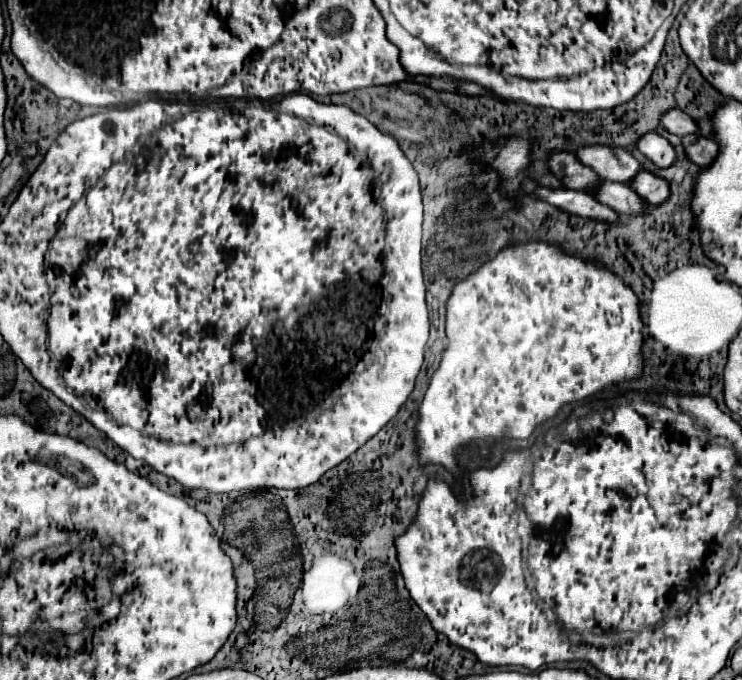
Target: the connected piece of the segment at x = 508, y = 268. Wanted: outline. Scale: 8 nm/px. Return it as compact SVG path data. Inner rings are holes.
M531 241L503 249L477 273L459 281L447 301L449 347L419 407L419 461L423 465L441 463L457 471L455 451L459 447L505 433L525 439L561 405L591 397L617 381L639 377L643 369L641 325L635 293L611 271L567 257L559 247L547 243Z

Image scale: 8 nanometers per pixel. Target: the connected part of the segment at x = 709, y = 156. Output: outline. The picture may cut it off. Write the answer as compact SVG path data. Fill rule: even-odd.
M687 135L683 137L683 147L693 163L699 167L709 167L715 161L715 155L719 155L719 145L711 137L703 135Z

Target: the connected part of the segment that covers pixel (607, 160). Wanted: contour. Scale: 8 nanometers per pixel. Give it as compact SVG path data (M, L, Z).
M583 147L577 151L577 157L583 165L591 167L601 179L625 185L629 185L631 179L635 179L639 169L643 169L641 163L627 149L621 147Z

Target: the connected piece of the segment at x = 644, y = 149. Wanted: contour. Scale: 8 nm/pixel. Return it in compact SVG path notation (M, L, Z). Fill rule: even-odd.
M647 133L643 135L637 145L635 145L645 157L649 157L657 167L661 169L667 169L671 167L671 163L675 163L677 159L677 153L675 153L675 147L661 135L657 133Z

